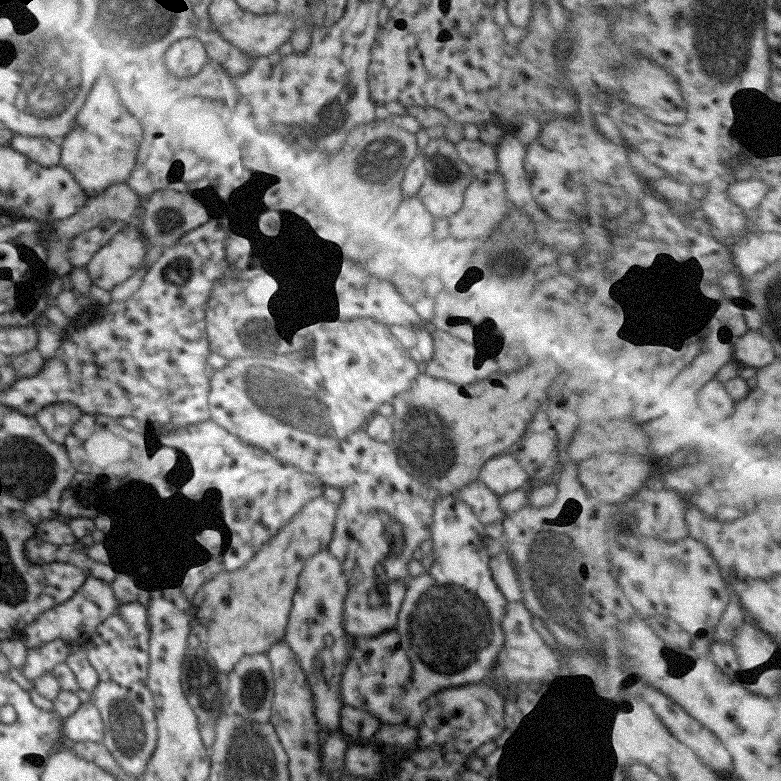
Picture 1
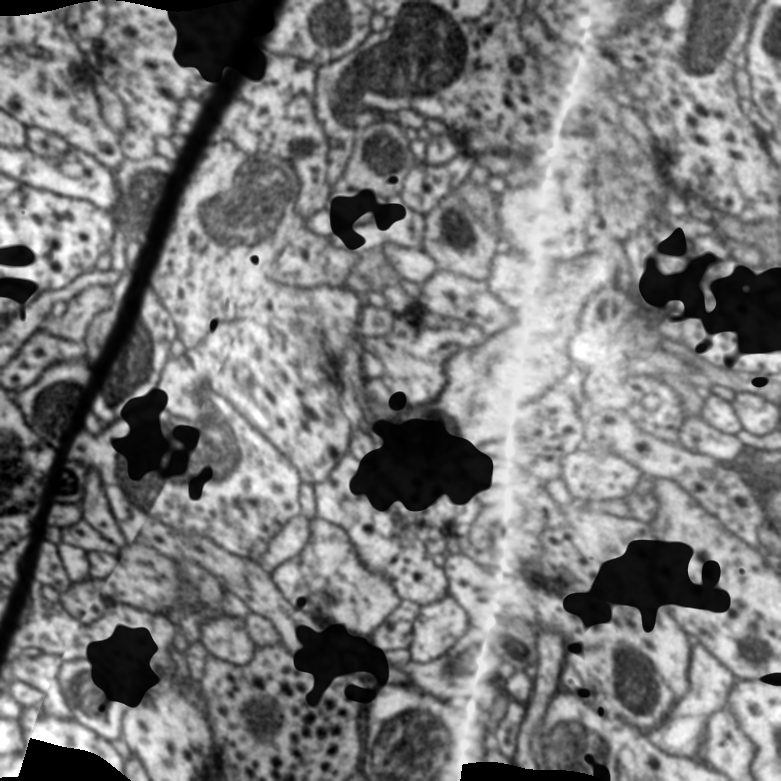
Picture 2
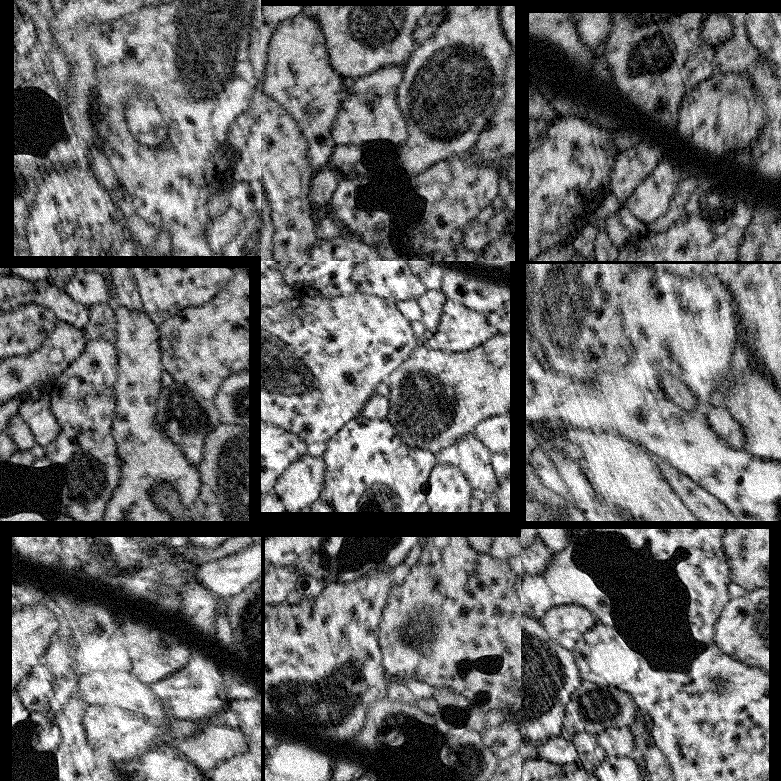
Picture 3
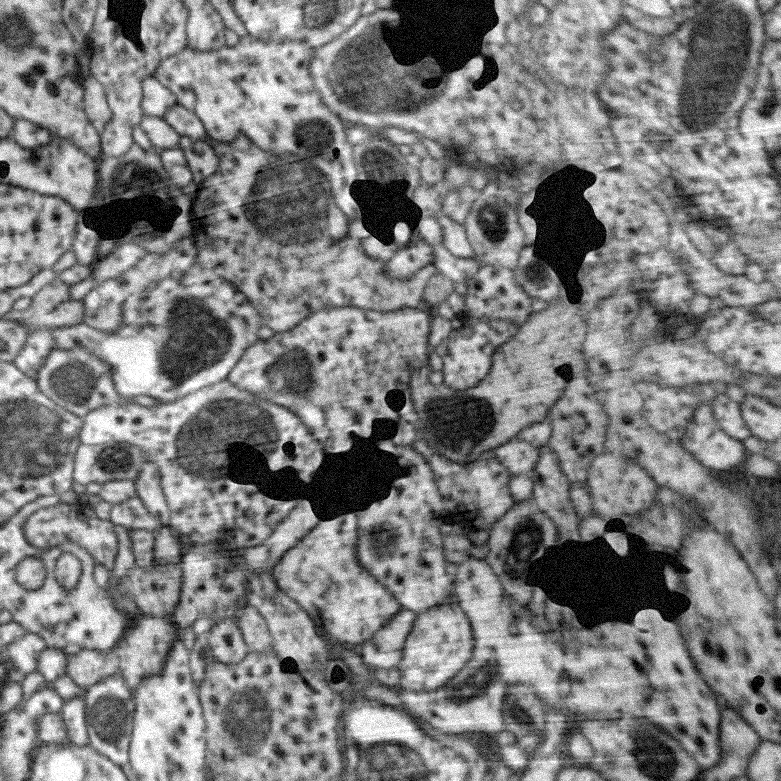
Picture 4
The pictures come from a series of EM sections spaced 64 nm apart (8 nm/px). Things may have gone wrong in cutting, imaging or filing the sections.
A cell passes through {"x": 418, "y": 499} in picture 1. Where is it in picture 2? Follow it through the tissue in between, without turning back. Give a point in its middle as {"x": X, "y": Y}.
{"x": 382, "y": 528}

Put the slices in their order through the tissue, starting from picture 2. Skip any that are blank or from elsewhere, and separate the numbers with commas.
2, 4, 3, 1

